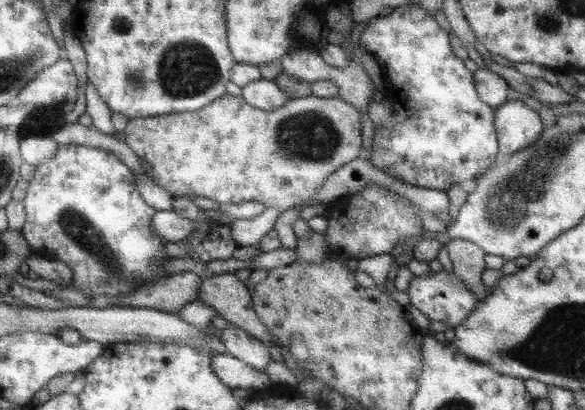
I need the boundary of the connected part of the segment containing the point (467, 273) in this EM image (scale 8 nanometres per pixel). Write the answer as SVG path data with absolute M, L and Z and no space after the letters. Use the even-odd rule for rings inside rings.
M452 239L446 243L444 259L464 280L469 292L477 296L478 301L484 302L489 297L489 290L482 281L485 266L485 250L473 242L462 239Z

